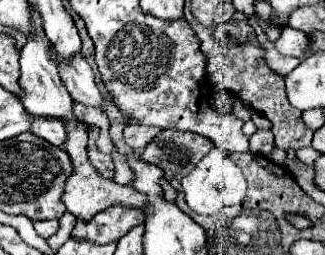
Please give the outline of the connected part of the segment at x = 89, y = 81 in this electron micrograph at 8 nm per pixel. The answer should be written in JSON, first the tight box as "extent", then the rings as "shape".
{"extent":[53,50,103,108],"shape":[[[53,50],[53,58],[59,66],[61,72],[61,80],[65,84],[65,88],[69,90],[71,98],[85,104],[85,106],[93,106],[93,108],[103,108],[103,94],[99,92],[97,84],[95,84],[95,76],[91,66],[85,62],[83,56],[77,56],[69,66],[59,62],[57,52]]]}

